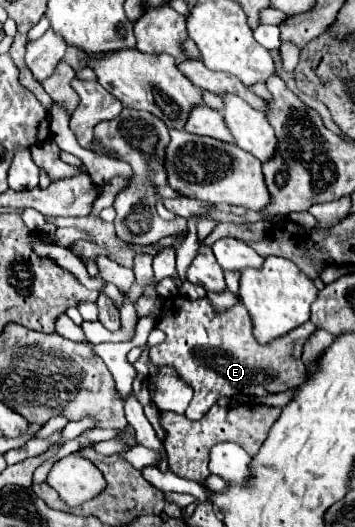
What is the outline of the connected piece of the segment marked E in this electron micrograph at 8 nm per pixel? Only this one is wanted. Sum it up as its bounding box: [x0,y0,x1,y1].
[150,295,316,420]

